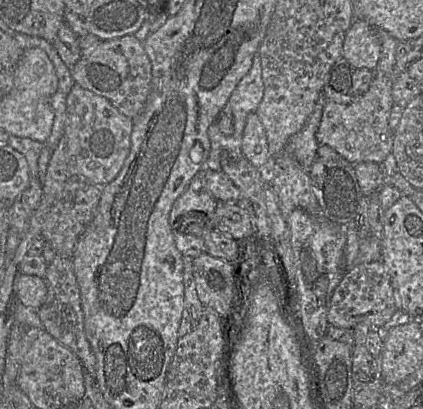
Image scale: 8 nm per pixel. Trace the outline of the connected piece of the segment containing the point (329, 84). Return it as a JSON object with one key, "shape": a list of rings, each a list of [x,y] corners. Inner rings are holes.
{"shape":[[[340,57],[329,70],[322,94],[326,100],[340,104],[357,101],[369,89],[374,72],[366,68],[356,68]]]}

